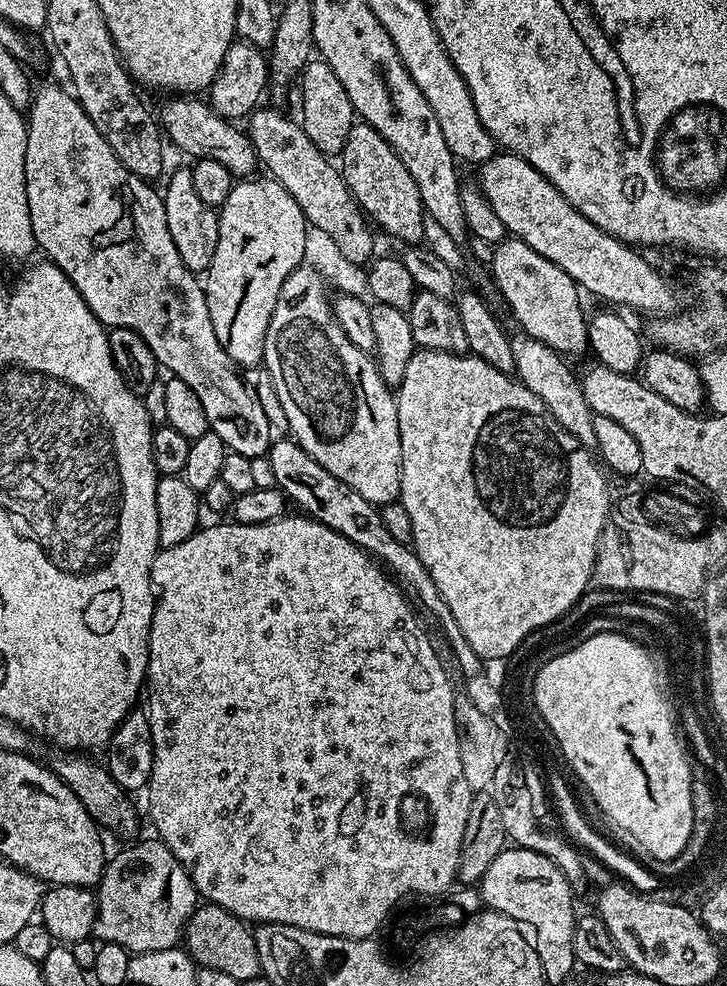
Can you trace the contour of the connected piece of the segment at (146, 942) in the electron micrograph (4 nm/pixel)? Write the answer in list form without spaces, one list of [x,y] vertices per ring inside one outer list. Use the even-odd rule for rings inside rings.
[[[159,838],[124,848],[107,861],[96,894],[95,939],[117,943],[132,954],[175,948],[198,907],[198,893],[188,872]]]

